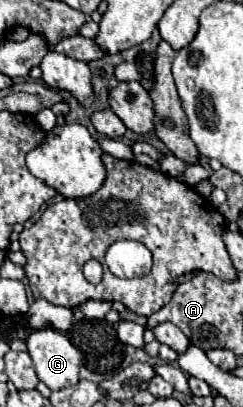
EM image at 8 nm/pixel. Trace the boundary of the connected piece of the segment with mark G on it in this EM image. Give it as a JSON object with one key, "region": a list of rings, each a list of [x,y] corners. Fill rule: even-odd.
{"region":[[[35,330],[27,338],[27,348],[33,358],[37,378],[51,390],[61,390],[79,382],[83,354],[59,330]]]}

